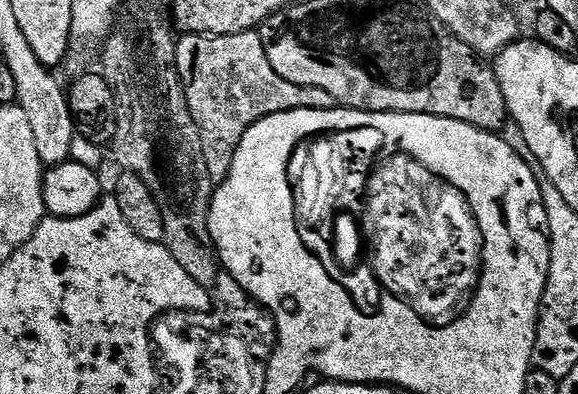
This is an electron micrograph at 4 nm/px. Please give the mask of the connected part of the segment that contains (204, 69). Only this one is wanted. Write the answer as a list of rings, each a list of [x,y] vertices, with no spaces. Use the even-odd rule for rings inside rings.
[[[259,31],[239,32],[225,36],[194,36],[184,34],[176,40],[176,69],[186,94],[186,102],[190,106],[190,114],[198,126],[198,134],[202,138],[202,158],[206,158],[206,170],[210,174],[213,185],[222,183],[230,174],[230,166],[234,162],[234,154],[250,125],[262,118],[273,116],[279,112],[290,110],[326,110],[337,107],[336,100],[326,94],[326,90],[294,86],[294,82],[286,82],[270,66],[270,58],[266,58],[266,50],[262,46]]]

